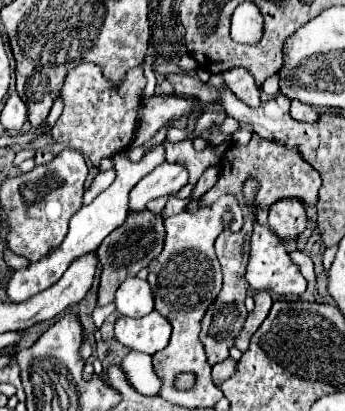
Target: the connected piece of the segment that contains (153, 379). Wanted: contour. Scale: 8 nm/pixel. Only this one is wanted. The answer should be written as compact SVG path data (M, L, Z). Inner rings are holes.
M131 350L123 358L121 368L125 370L133 388L137 388L139 392L145 392L145 394L159 394L161 384L159 384L159 378L155 376L149 354L141 354L141 352Z

